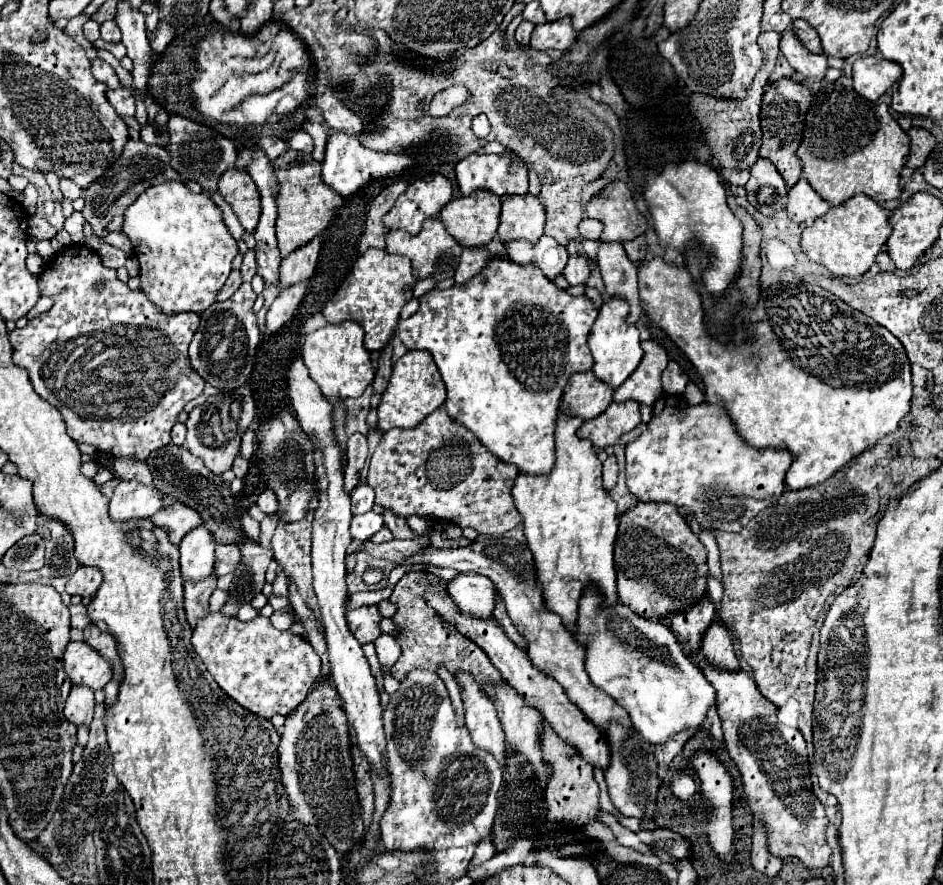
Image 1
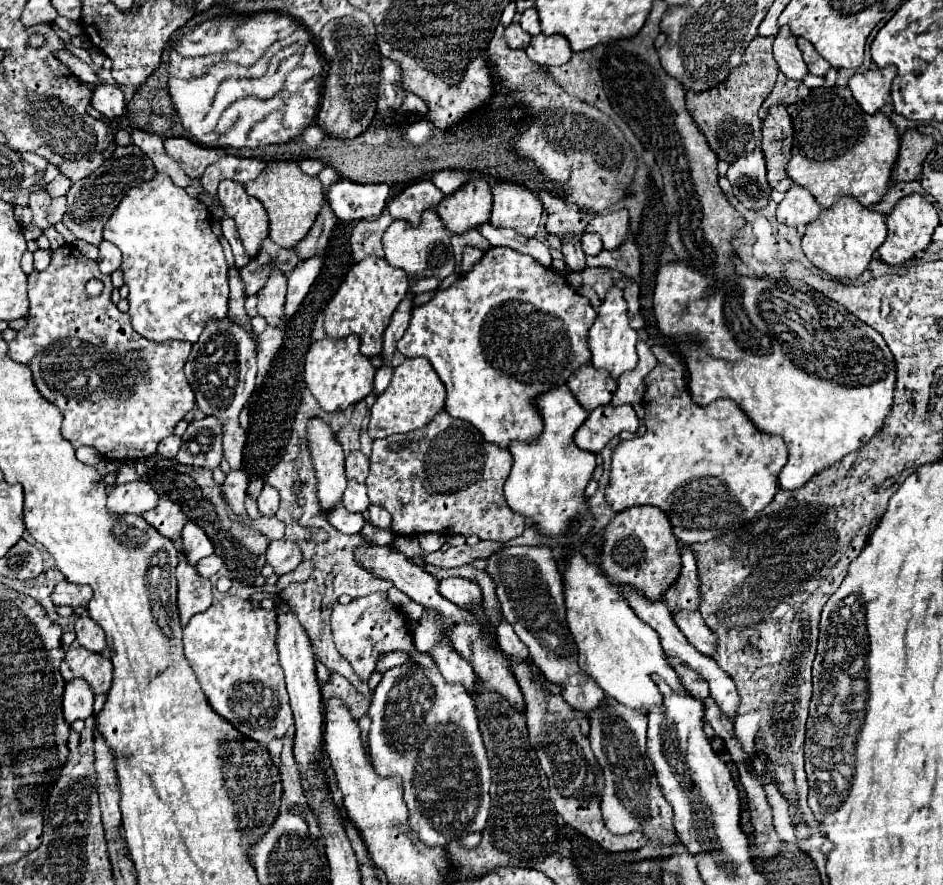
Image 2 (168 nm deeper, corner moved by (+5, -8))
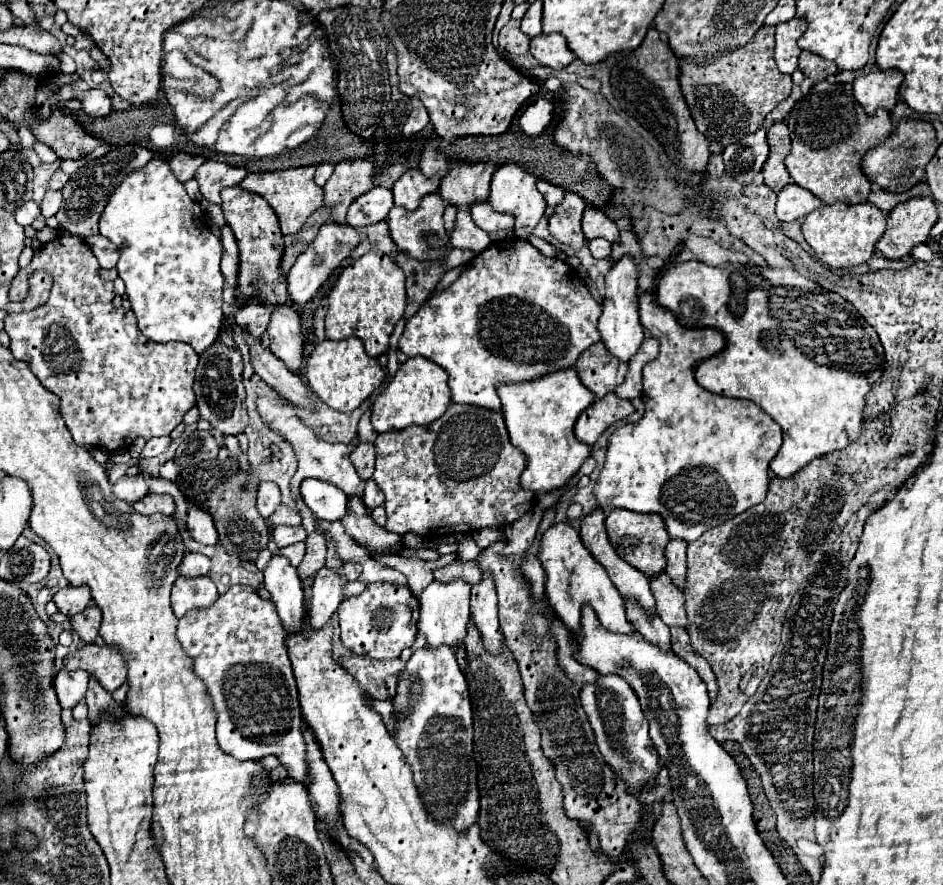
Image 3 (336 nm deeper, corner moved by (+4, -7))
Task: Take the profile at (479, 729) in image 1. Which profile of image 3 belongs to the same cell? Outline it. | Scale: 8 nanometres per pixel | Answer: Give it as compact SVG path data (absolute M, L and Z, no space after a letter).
M433 580L423 594L419 596L421 602L421 618L419 618L419 630L427 636L427 644L437 648L441 644L447 644L451 648L457 648L457 644L465 638L467 634L467 622L471 614L469 606L469 594L471 586L463 580L453 580L453 582L439 582Z

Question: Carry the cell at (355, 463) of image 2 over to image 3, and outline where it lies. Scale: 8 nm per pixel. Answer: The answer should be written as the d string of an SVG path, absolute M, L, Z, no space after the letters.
M361 442L359 446L355 446L355 450L351 452L351 462L353 462L355 470L359 472L359 478L369 480L373 476L373 468L375 468L375 448L373 448L373 444Z

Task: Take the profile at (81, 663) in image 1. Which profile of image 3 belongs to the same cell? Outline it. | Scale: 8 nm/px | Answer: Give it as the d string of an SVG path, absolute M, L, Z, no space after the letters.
M85 644L71 654L65 668L67 670L81 668L89 672L109 692L117 690L127 680L127 664L123 664L123 656L119 656L119 650L111 646Z

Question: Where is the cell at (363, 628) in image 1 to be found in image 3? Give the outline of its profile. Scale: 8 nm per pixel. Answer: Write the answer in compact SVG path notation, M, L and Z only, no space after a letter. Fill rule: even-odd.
M373 582L363 594L345 598L337 608L341 642L357 656L369 656L373 660L399 658L405 648L411 648L417 634L419 600L405 584ZM389 624L389 626L385 626Z

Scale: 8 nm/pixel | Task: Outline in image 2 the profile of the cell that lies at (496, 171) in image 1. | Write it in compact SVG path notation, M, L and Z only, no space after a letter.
M446 169L446 171L438 171L432 181L444 195L452 195L452 193L456 193L456 189L466 185L470 179L472 179L472 175L468 175L466 171L450 171L450 169Z

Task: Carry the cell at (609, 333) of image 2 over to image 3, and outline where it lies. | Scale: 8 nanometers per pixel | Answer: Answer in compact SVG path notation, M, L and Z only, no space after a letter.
M625 254L621 260L617 260L605 276L607 294L603 298L603 314L599 318L599 332L601 332L601 338L607 346L607 350L615 358L625 360L625 362L637 352L637 348L641 346L641 342L645 338L643 336L643 326L641 326L641 320L639 320L637 278L639 278L639 270L637 270L637 264L635 264L633 256L629 256L629 254Z

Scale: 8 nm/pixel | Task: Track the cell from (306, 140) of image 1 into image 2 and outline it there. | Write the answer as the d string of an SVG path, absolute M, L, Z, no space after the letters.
M300 159L298 165L300 165L300 169L302 169L306 175L312 175L312 177L314 177L316 173L320 173L322 167L324 167L324 163L322 163L320 159Z

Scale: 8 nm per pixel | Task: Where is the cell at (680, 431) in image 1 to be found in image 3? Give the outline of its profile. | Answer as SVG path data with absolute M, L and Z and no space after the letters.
M649 292L639 296L639 314L643 326L659 338L661 350L655 362L643 368L645 414L633 424L619 426L607 440L605 464L595 484L595 498L603 510L625 508L641 514L659 514L671 538L685 542L697 540L703 532L725 520L757 506L767 496L769 462L781 448L779 424L751 400L723 398L701 388L695 382L695 364L717 354L725 346L725 336L713 328L683 328L671 312L661 308Z

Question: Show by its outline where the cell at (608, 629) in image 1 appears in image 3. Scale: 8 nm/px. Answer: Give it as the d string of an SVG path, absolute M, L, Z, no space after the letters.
M569 522L553 524L543 532L537 558L539 558L539 562L545 570L545 578L547 578L547 582L545 582L547 600L569 630L579 630L581 608L583 608L583 604L589 604L597 612L599 622L607 630L619 632L619 634L635 632L635 628L631 624L627 624L623 596L619 596L619 592L615 592L615 586L611 584L607 572L587 552L587 548L583 546L583 542L579 538L579 532Z

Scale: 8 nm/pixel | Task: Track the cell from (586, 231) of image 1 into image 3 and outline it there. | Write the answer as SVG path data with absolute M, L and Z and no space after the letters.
M595 238L589 242L589 250L593 254L593 258L609 258L611 254L611 242L603 240L603 238Z

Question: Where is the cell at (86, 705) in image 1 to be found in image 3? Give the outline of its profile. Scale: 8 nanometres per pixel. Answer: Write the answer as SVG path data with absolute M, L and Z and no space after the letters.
M59 670L53 680L53 686L61 708L73 708L85 696L87 682L89 674L83 670Z

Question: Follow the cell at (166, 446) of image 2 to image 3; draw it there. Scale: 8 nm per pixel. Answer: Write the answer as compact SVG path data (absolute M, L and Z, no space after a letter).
M163 436L163 438L151 438L151 440L147 440L145 448L141 450L141 456L143 456L143 458L157 456L157 454L161 454L161 452L165 452L165 450L167 450L169 442L171 442L171 438L169 438L169 436Z

